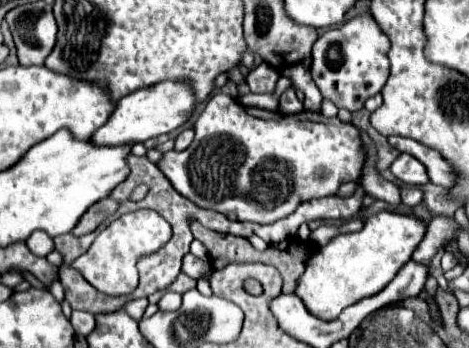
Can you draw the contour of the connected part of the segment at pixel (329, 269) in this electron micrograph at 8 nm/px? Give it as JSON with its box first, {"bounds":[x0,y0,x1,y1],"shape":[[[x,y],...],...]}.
{"bounds":[294,212,426,320],"shape":[[[392,212],[370,216],[360,232],[342,234],[330,244],[316,248],[316,252],[306,262],[304,274],[298,278],[294,294],[316,318],[336,320],[344,308],[360,302],[362,298],[378,294],[394,278],[398,270],[410,260],[424,232],[426,224],[412,216]]]}

